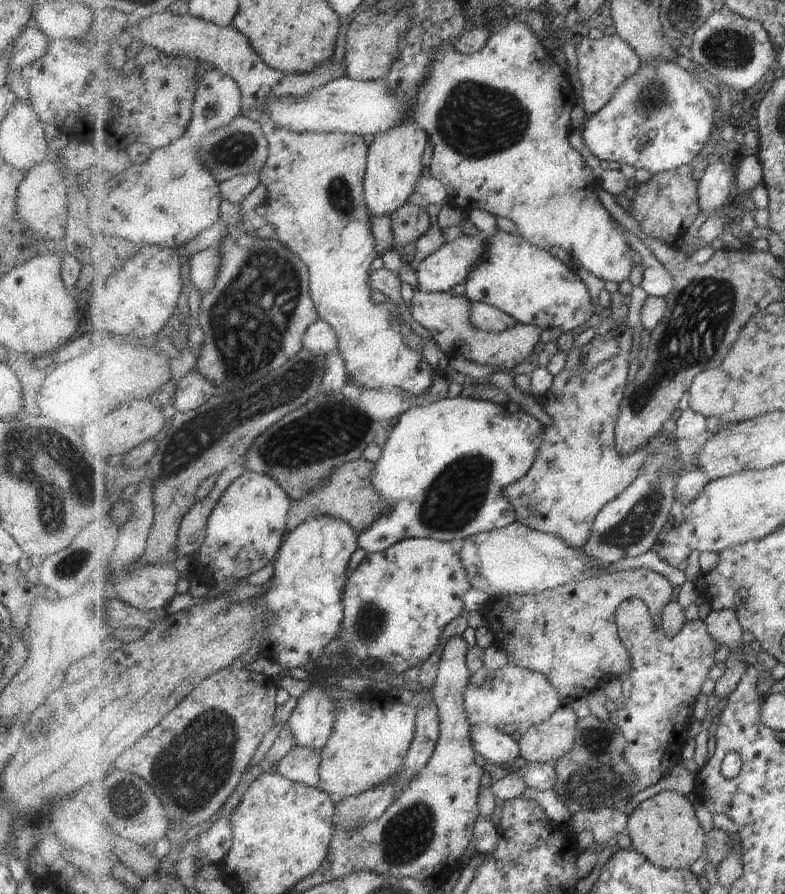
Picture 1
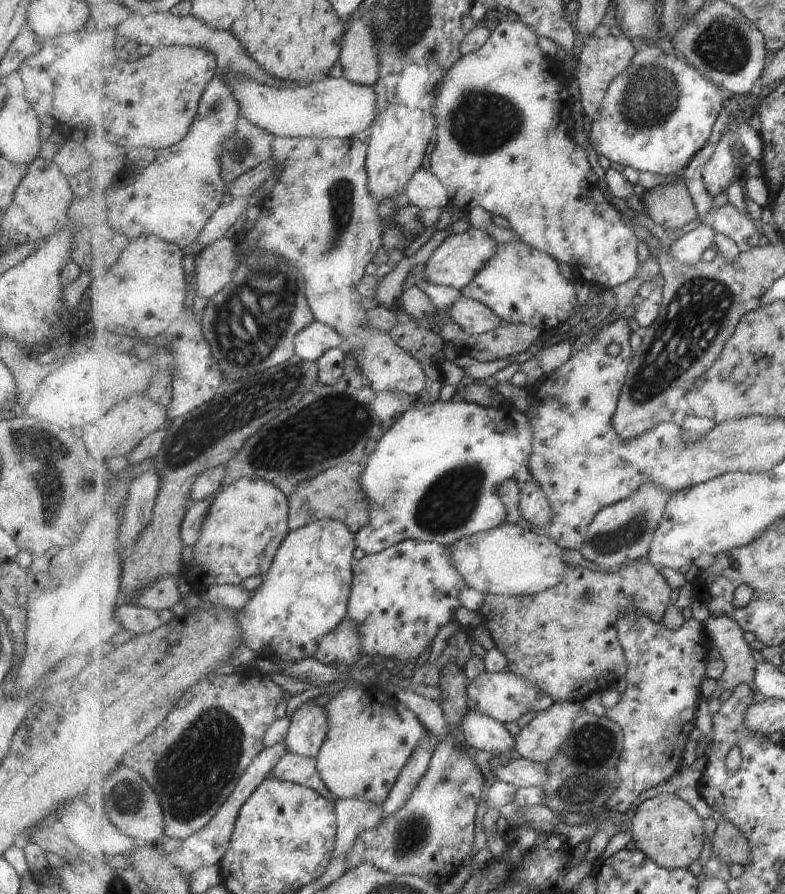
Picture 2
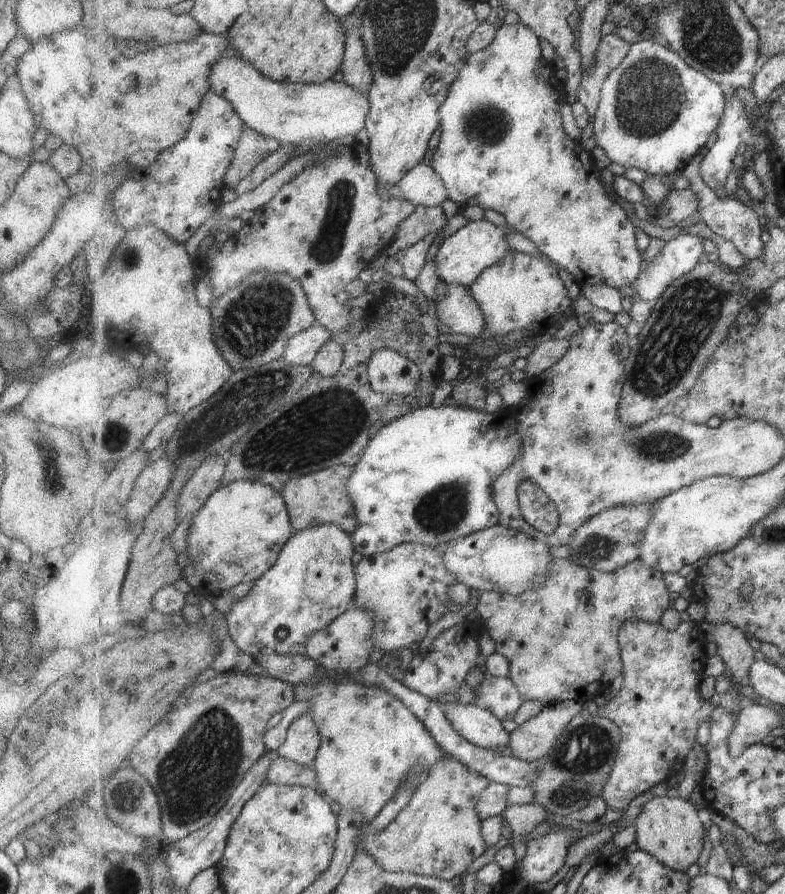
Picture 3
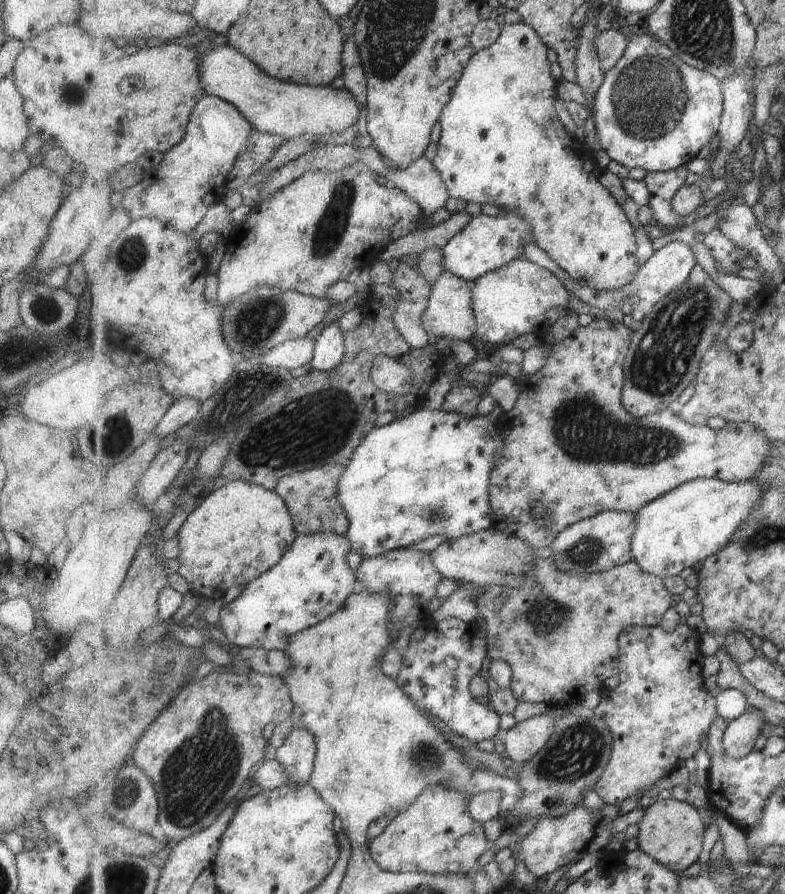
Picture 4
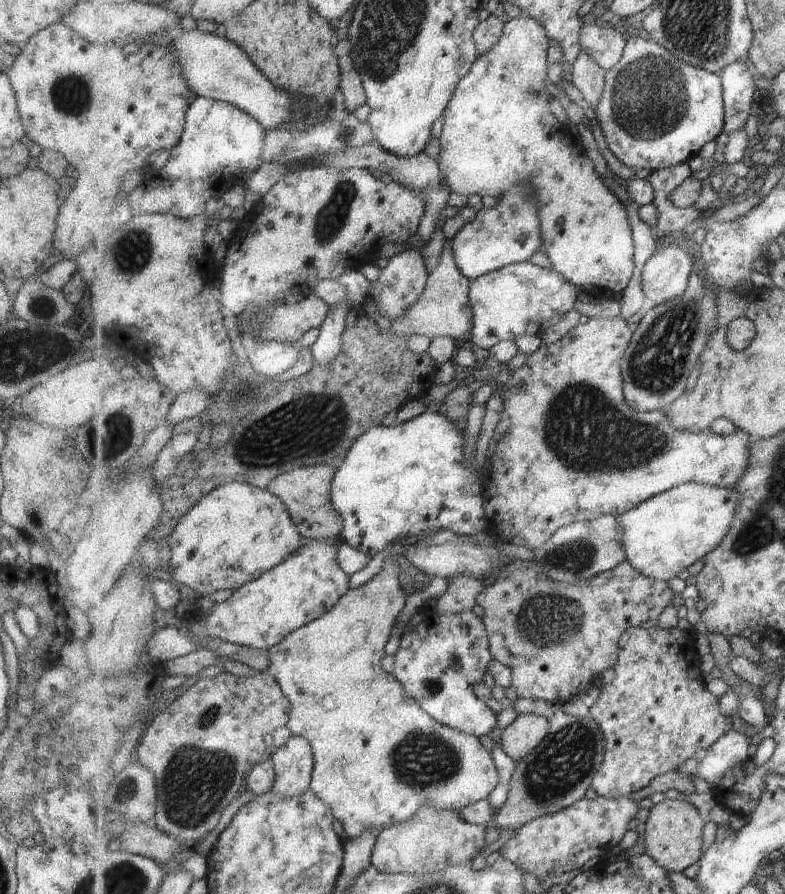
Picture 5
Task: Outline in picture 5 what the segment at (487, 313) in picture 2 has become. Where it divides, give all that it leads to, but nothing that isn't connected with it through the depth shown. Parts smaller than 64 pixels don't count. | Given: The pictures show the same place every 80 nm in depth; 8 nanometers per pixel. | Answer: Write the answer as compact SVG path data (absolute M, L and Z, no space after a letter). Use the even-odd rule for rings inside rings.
M451 241L445 242L439 264L429 274L427 290L421 297L420 302L402 319L391 322L391 330L389 332L393 338L399 337L406 340L409 335L418 334L432 339L435 337L447 337L459 340L467 332L472 331L474 327L474 314L470 301L472 280L467 278L455 264Z

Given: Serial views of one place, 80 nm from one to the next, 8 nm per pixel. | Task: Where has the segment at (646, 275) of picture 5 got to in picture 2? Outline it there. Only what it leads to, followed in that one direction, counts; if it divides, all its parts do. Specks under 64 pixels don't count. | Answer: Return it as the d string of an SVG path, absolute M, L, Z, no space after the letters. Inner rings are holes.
M701 222L696 229L689 231L672 244L669 251L676 258L678 265L696 265L702 261L703 252L713 246L717 233L709 223Z

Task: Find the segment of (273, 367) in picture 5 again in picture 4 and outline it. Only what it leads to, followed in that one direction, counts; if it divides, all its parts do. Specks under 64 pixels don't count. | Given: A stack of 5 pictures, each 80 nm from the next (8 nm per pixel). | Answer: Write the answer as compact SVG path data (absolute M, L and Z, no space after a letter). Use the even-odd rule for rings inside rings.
M319 334L316 338L313 337L299 337L294 338L290 341L285 341L284 343L281 343L279 346L276 346L273 351L270 353L267 353L265 356L262 356L257 362L261 365L267 365L268 367L277 367L280 369L285 370L295 370L298 368L301 368L302 366L305 366L307 363L310 363L313 360L314 357L314 350L316 347L316 340L318 338Z

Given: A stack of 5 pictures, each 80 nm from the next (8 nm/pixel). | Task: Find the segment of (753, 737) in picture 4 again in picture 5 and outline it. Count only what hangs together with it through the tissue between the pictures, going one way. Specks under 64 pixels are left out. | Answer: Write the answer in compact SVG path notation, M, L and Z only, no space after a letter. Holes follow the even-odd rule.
M731 729L706 752L706 757L691 774L697 771L713 788L718 785L725 772L748 760L752 742L755 742L753 737L747 736L745 732Z

